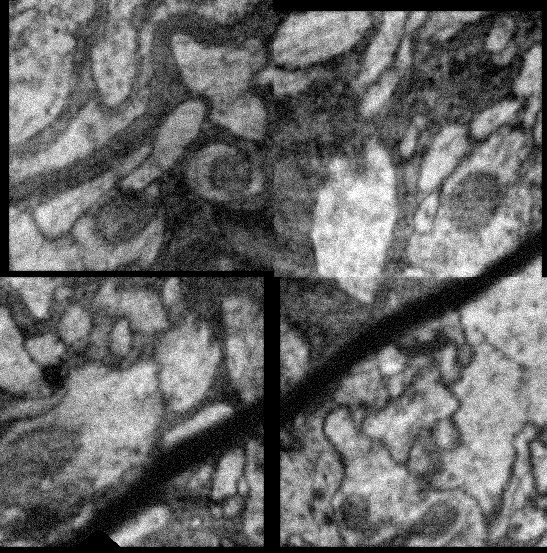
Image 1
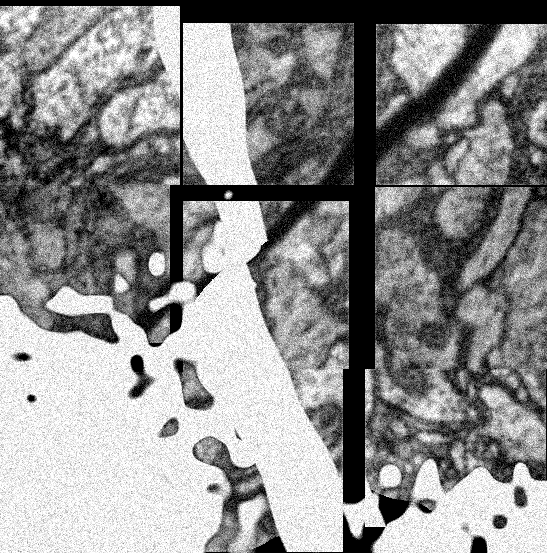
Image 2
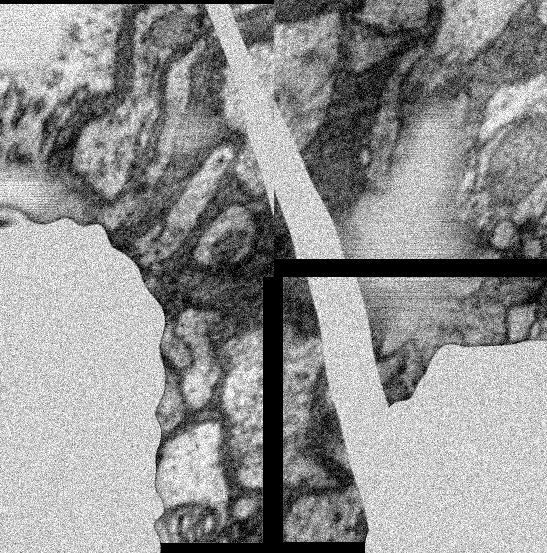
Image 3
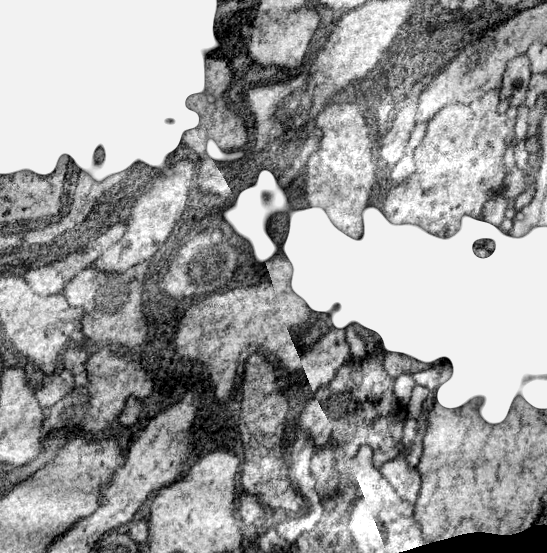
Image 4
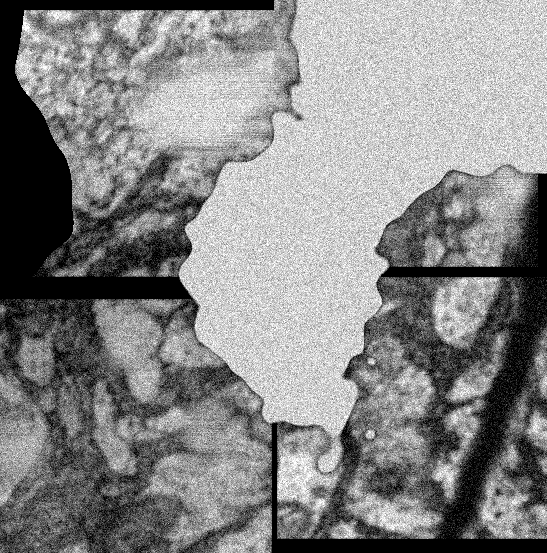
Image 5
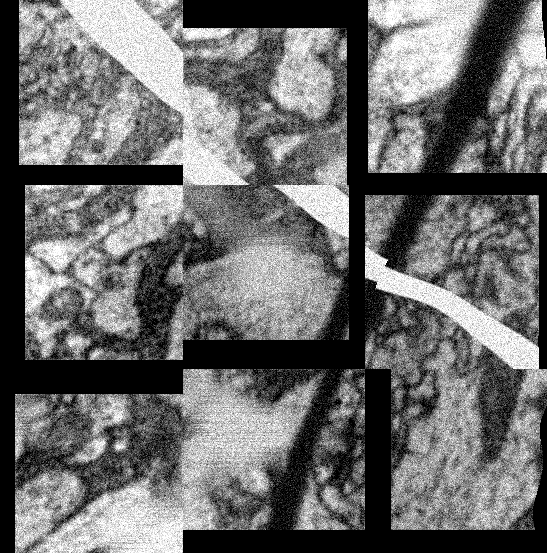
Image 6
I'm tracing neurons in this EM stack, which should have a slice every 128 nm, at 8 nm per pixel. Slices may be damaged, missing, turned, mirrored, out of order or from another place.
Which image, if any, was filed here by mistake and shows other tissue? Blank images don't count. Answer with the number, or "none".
none

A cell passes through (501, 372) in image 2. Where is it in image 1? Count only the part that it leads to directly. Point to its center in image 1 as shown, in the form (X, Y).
(422, 405)

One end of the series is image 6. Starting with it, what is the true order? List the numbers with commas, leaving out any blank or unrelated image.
6, 4, 1, 3, 5, 2

